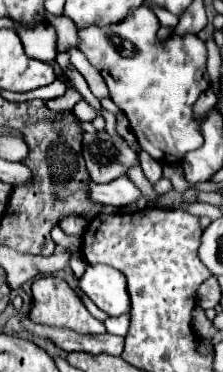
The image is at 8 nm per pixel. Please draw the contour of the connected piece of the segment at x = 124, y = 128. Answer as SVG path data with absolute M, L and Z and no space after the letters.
M123 112L116 116L116 130L127 142L138 144L138 140L130 129L130 123Z

